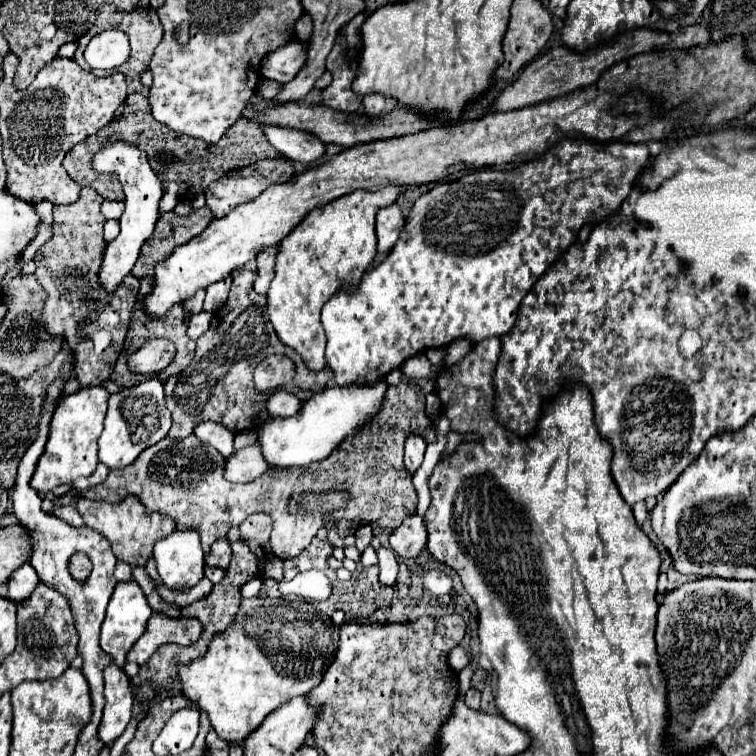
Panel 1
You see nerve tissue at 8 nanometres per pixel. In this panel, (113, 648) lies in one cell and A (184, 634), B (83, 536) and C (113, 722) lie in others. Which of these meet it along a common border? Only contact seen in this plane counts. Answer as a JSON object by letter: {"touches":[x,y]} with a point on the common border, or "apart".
{"A":{"touches":[139,637]},"B":{"touches":[100,629]},"C":{"touches":[117,666]}}

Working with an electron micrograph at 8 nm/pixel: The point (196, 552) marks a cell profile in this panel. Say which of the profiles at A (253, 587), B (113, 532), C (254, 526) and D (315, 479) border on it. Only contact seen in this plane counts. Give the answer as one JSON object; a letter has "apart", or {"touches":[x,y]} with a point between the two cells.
{"A":"apart","B":{"touches":[161,539]},"C":"apart","D":{"touches":[198,535]}}

